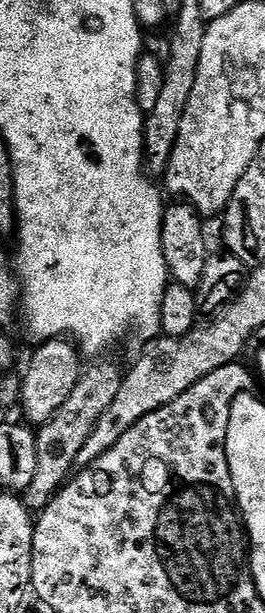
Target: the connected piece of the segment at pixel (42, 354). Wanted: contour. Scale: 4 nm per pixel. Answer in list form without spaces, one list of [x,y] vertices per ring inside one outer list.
[[[67,337],[45,339],[36,347],[39,348],[32,353],[27,372],[19,383],[18,406],[23,407],[22,418],[32,428],[38,429],[53,418],[65,401],[69,401],[73,389],[77,389],[77,381],[83,376],[85,359],[78,346]]]

